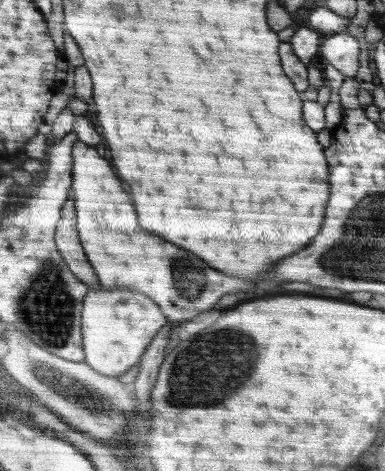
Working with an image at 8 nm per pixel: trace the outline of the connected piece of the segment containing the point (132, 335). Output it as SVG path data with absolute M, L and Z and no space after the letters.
M128 287L90 289L84 312L86 361L98 372L112 377L123 376L139 365L155 337L169 323L162 306L153 298Z

